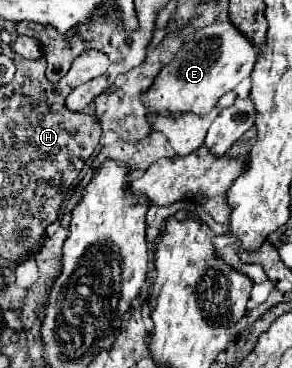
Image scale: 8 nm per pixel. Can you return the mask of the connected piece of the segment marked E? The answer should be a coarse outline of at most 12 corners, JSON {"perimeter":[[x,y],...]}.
{"perimeter":[[230,19],[180,47],[140,99],[206,115],[258,53]]}

